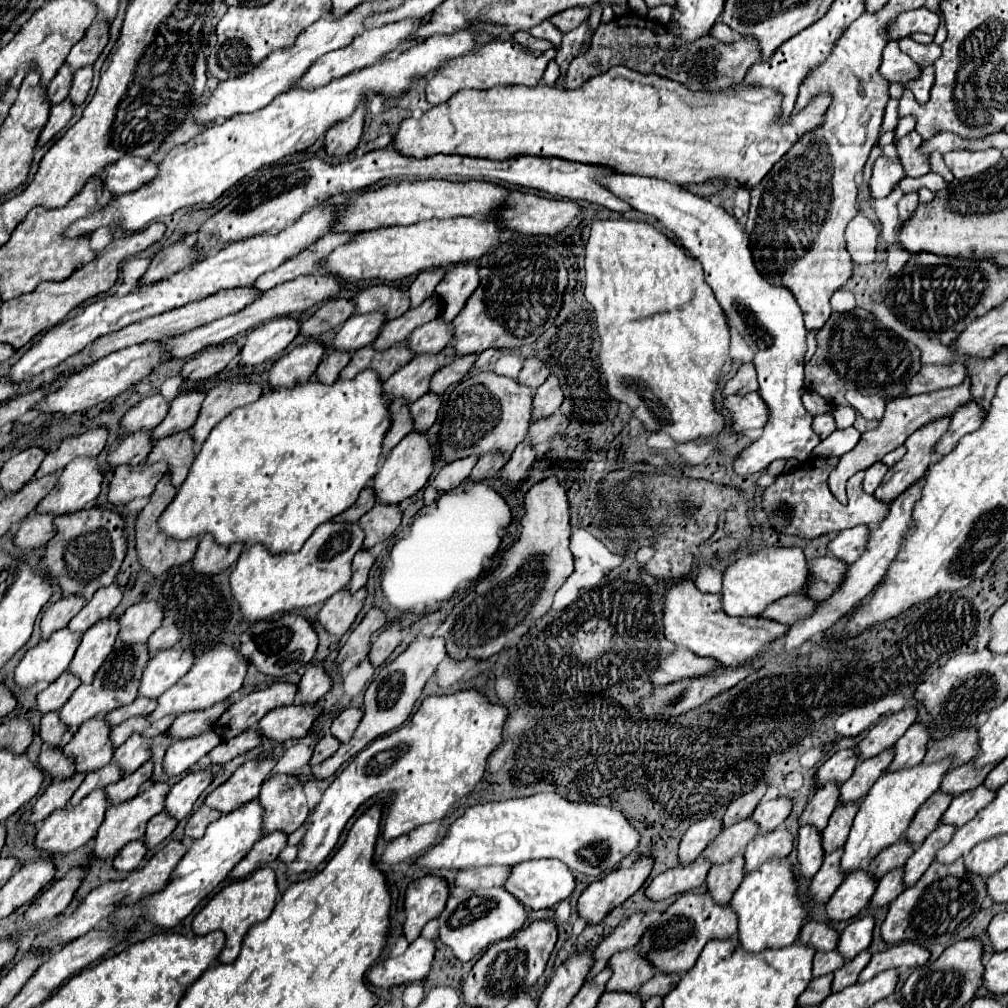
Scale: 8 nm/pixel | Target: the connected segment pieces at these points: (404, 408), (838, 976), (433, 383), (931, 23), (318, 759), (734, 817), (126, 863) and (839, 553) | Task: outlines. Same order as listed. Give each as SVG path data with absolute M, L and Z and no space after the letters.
M396 403L394 407L390 407L390 413L392 413L392 425L384 437L384 443L382 443L382 455L388 455L398 443L400 439L404 439L412 427L410 427L410 411L408 411L408 405L406 403Z
M862 951L860 955L856 955L854 961L846 961L842 969L838 969L834 973L834 981L832 981L832 993L838 993L850 985L856 983L860 971L866 967L866 963L870 961L870 953L868 951Z
M464 355L464 357L454 357L452 363L446 367L440 367L432 377L430 377L430 393L442 395L452 383L458 383L464 379L464 375L472 369L476 355Z
M926 7L912 9L912 11L906 11L906 13L898 15L896 23L890 27L890 39L898 41L898 39L908 37L910 33L916 33L916 31L934 35L938 25L940 25L940 17L936 13L928 11Z
M324 735L320 741L318 741L318 745L314 747L314 755L312 755L312 761L310 761L310 765L314 767L314 765L318 765L318 763L322 763L322 761L326 761L328 757L332 757L338 749L340 749L340 739L336 739L334 735Z
M758 785L754 791L738 797L734 803L730 803L726 813L724 813L724 817L722 817L724 829L734 825L734 823L738 823L738 821L742 821L742 819L746 819L748 815L752 815L754 807L758 805L758 801L762 799L764 793L766 793L766 785Z
M134 841L134 843L128 843L122 851L120 851L120 855L116 855L116 859L114 859L114 869L116 871L122 871L122 873L132 873L138 865L140 865L140 861L144 859L144 855L146 855L146 845L142 843L142 841Z
M868 525L844 529L842 533L836 535L836 539L828 543L828 551L846 563L854 563L866 551L866 545L870 541L870 531L872 529Z

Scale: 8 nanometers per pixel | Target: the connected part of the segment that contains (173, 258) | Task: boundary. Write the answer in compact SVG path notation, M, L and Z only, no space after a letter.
M174 243L166 249L162 249L154 257L150 267L146 269L146 273L138 281L138 287L146 287L146 285L152 285L160 279L166 279L186 265L190 265L190 247L184 243Z

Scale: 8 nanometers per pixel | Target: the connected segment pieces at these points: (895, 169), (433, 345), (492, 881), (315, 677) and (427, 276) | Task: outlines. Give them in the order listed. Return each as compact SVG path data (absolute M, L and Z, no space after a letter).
M880 155L874 163L874 169L872 169L870 195L874 199L876 197L886 197L904 175L906 175L904 167L898 159L890 159L886 155Z
M434 319L422 327L418 327L408 339L406 343L410 343L410 351L412 355L434 355L440 353L452 339L452 329L448 323L444 323L442 319Z
M472 867L456 875L456 885L464 889L482 889L482 887L502 887L510 877L512 867Z
M310 667L298 683L298 701L302 705L316 703L330 689L330 677L322 667Z
M438 269L438 271L424 271L422 275L418 275L416 281L408 289L410 309L422 305L422 301L428 299L434 293L434 289L436 289L436 285L438 285L438 281L442 277L444 277L444 271L442 269Z

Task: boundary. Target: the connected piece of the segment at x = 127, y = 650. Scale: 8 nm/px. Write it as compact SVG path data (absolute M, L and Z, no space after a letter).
M116 643L112 649L112 655L106 659L106 663L100 667L98 677L94 677L94 683L90 685L80 685L74 695L66 701L66 705L58 711L60 721L76 731L82 723L96 719L96 717L104 717L106 713L110 713L112 709L118 709L122 705L128 705L136 699L136 689L138 689L138 677L142 675L146 663L150 659L150 653L146 651L146 645L142 643L140 647L130 647L124 643Z

